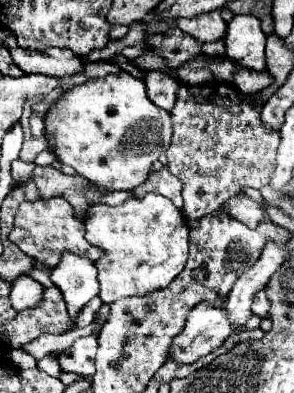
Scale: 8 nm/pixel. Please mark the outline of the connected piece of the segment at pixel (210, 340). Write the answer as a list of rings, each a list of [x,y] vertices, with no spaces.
[[[203,301],[189,311],[183,331],[173,337],[167,359],[177,365],[191,365],[221,347],[231,333],[233,329],[229,329],[229,317],[225,317],[223,303],[221,307],[213,307]]]

